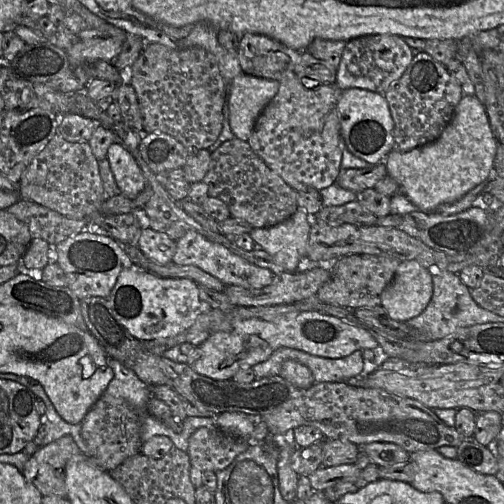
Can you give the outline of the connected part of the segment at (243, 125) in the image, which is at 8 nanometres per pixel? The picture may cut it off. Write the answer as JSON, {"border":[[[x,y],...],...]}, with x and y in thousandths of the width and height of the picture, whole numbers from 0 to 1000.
{"border":[[[492,147],[468,151],[454,190],[456,252],[466,272],[490,280],[506,242],[556,175],[556,161]]]}

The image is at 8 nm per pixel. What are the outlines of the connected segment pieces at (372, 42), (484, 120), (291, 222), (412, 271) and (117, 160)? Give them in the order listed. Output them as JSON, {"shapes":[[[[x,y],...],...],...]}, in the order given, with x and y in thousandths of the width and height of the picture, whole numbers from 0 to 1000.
{"shapes":[[[[748,67],[716,71],[688,81],[669,141],[667,167],[677,179],[718,175],[764,185],[790,161],[819,117],[817,95],[798,71],[786,67]]],[[[921,188],[909,204],[893,244],[869,276],[806,302],[780,296],[770,306],[764,323],[770,349],[792,365],[800,385],[833,419],[863,421],[873,407],[901,403],[950,365],[970,359],[980,343],[984,302],[984,276],[974,258],[962,208],[944,188]]],[[[593,411],[575,433],[556,444],[530,452],[504,452],[494,464],[508,488],[532,500],[565,540],[587,540],[595,516],[607,506],[615,452],[617,437],[611,423]]],[[[823,516],[804,518],[758,579],[758,609],[778,633],[806,639],[843,615],[857,581],[857,538]]],[[[240,286],[218,288],[210,315],[238,385],[266,395],[290,371],[290,357],[264,308]]]]}

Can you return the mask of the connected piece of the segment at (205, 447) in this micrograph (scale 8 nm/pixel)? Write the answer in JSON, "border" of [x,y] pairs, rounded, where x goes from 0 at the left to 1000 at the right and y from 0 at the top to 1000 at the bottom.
{"border":[[[431,845],[399,847],[377,865],[371,899],[379,925],[429,937],[450,929],[496,883],[494,873],[444,859]]]}

